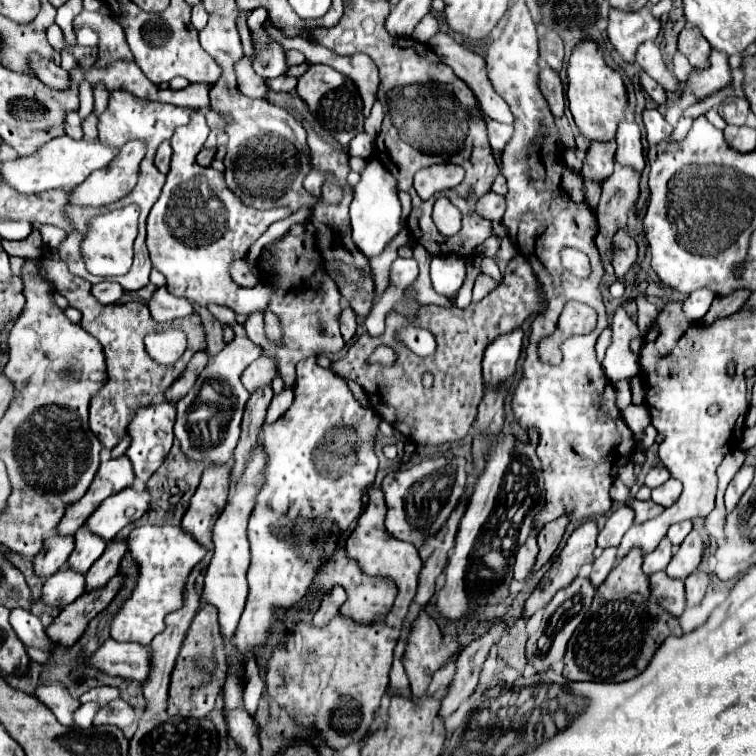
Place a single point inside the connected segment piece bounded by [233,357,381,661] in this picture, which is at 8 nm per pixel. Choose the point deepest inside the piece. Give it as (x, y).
(320, 455)

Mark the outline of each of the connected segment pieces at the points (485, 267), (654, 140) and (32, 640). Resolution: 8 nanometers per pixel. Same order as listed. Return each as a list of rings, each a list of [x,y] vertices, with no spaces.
[[[483,257],[481,262],[481,272],[491,276],[494,280],[501,283],[503,276],[499,270],[498,265],[493,259]]]
[[[647,109],[643,113],[643,123],[645,123],[645,131],[647,131],[647,141],[651,147],[665,141],[673,131],[671,125],[665,121],[665,117],[657,109]]]
[[[11,609],[11,617],[9,617],[11,627],[15,629],[15,633],[19,635],[19,639],[29,645],[29,647],[37,647],[43,651],[51,649],[51,643],[47,639],[47,635],[43,633],[43,623],[37,615],[33,615],[27,609]]]

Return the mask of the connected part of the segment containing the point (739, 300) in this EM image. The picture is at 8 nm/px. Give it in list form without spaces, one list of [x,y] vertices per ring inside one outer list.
[[[735,291],[735,295],[729,295],[729,297],[717,297],[711,305],[711,309],[705,313],[705,317],[701,319],[701,323],[705,325],[711,325],[713,321],[721,319],[721,317],[729,317],[733,315],[735,311],[741,311],[745,301],[747,301],[749,293],[747,291]]]

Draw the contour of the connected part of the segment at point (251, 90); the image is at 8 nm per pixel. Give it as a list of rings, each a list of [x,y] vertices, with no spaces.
[[[243,57],[239,63],[237,63],[237,81],[239,81],[239,89],[243,95],[251,97],[251,99],[267,99],[267,93],[269,93],[269,85],[265,79],[261,79],[259,75],[255,75],[253,67],[251,67],[251,61],[247,57]]]

